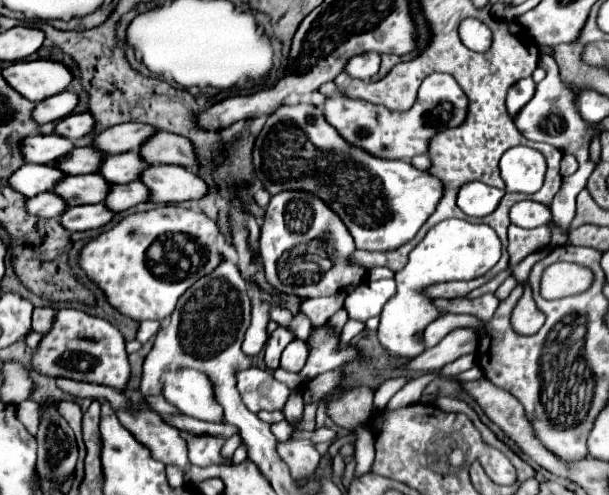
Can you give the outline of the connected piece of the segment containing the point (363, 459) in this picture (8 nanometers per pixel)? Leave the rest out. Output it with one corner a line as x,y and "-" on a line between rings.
366,426
362,428
356,428
356,434
358,434
358,440
356,440
356,470
354,470
354,476
362,476
362,474
368,474
372,472
372,464
374,464
374,442
376,442
376,436
372,430
368,430

